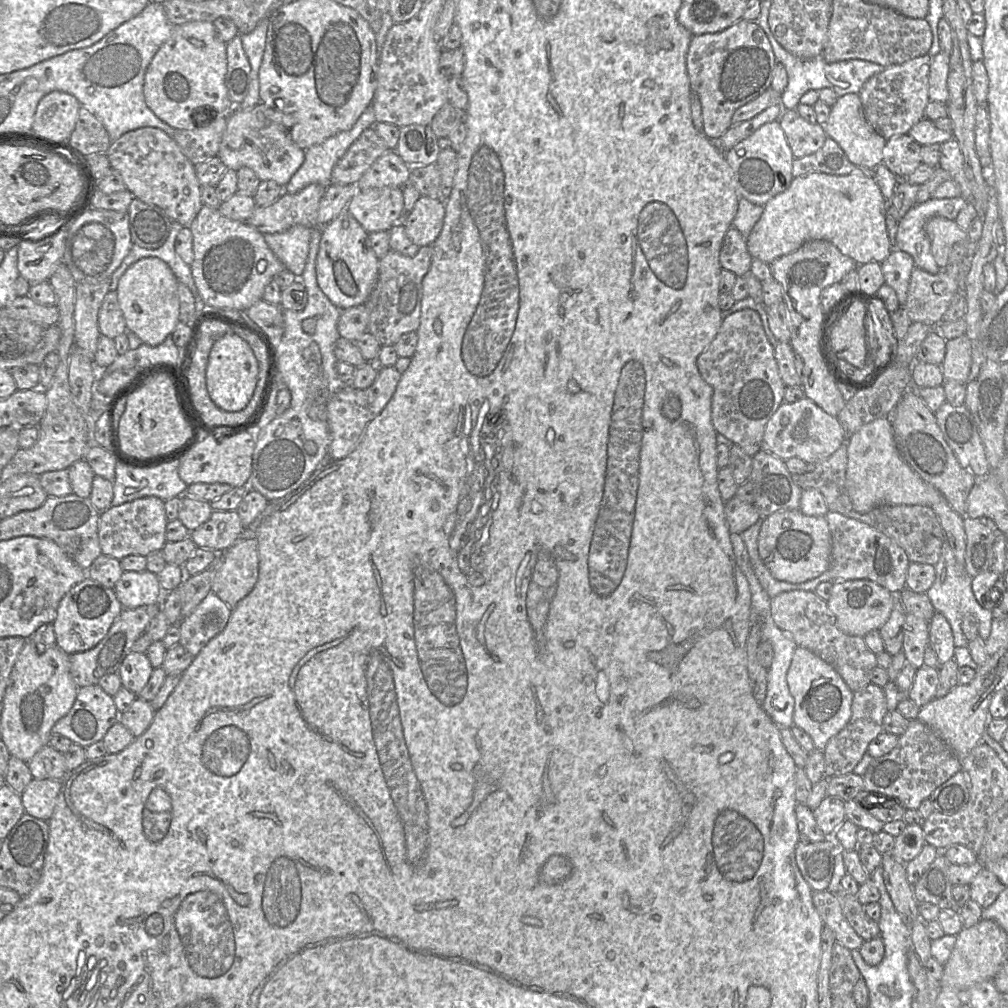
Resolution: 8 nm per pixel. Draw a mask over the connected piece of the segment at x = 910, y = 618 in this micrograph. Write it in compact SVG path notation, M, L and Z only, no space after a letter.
M907 613L903 639L906 663L916 669L920 668L924 664L924 650L929 642L929 622L914 614Z

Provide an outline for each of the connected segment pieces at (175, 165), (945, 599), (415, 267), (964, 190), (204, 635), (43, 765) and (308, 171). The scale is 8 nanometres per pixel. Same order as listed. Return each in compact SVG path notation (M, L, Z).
M143 127L129 131L111 143L106 152L112 169L119 172L134 198L161 208L172 220L189 227L202 208L201 185L195 166L164 131Z
M945 539L942 545L940 558L934 565L934 568L936 578L933 585L926 592L926 595L930 599L935 612L941 613L950 624L955 647L967 647L969 642L964 636L961 627L961 623L965 615L972 614L977 618L979 636L986 641L991 633L993 619L992 612L983 608L977 602L971 586L973 577L967 573L965 565L962 567L957 563L947 539Z
M431 245L420 247L413 257L390 250L379 259L378 278L364 306L369 315L367 332L372 334L381 346L394 345L403 334L418 329L423 294L422 281L430 268L431 259Z
M955 138L941 145L939 166L947 171L950 179L955 181L961 190L961 197L967 202L972 202L972 190L970 182L965 174L964 157L958 141Z
M213 591L192 613L179 623L179 643L195 657L201 649L226 627L232 609Z
M49 744L42 747L27 764L33 779L62 780L68 771L63 753Z
M370 104L351 129L339 132L305 150L305 160L285 184L283 193L297 193L312 183L321 184L326 188L331 185L331 174L335 164L360 134L375 123L374 110Z

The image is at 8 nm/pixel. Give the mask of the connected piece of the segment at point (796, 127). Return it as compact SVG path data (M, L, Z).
M795 109L783 110L778 119L794 158L802 158L818 151L825 143L822 125L810 124Z

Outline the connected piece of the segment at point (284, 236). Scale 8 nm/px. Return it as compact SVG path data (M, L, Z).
M294 225L284 232L264 233L264 239L286 269L301 276L308 257L312 228Z

